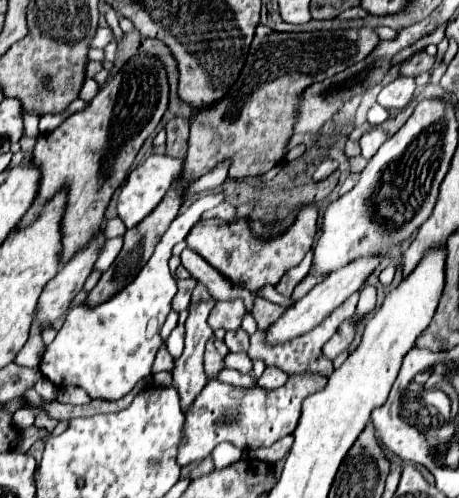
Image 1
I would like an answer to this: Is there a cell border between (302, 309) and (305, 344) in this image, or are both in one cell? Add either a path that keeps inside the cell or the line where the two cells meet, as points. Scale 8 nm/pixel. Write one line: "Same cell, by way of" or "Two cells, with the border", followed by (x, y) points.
Two cells, with the border (263, 332), (265, 342), (268, 345), (281, 345), (304, 333), (308, 333), (309, 330), (314, 329), (314, 327), (317, 327), (324, 321)

